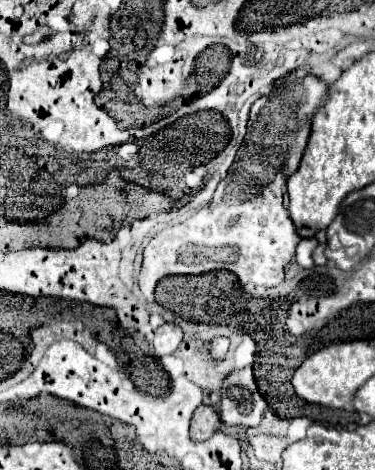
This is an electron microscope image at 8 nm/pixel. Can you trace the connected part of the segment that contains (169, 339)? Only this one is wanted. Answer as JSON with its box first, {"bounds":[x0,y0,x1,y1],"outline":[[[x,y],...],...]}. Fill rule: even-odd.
{"bounds":[153,322,181,356],"outline":[[[165,322],[155,330],[155,338],[153,338],[155,356],[171,354],[177,348],[177,342],[181,342],[181,330],[177,330],[177,326],[173,326],[171,322]]]}

